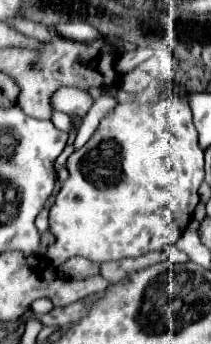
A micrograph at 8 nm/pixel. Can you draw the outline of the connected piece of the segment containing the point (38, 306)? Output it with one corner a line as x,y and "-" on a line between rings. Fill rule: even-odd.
38,299
34,301
30,307
32,307
30,311
32,311
36,317
40,317
40,315
44,315
44,313
48,313
48,311
54,309
54,305
52,305
50,299

